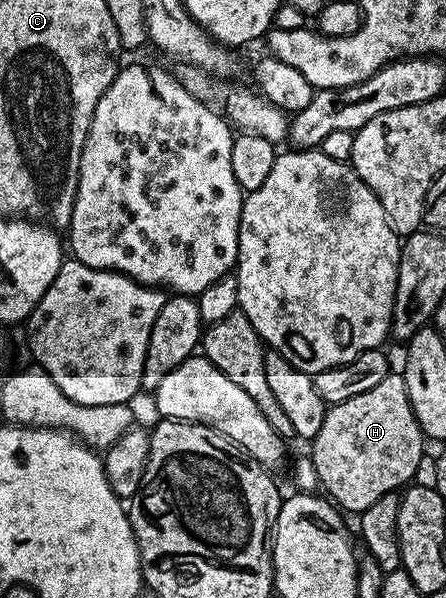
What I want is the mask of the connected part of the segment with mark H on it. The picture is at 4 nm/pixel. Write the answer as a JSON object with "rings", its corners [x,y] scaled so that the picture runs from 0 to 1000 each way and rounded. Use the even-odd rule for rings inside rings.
{"rings":[[[879,622],[863,635],[854,635],[854,642],[845,642],[845,649],[809,656],[809,662],[791,662],[791,669],[774,669],[735,684],[729,702],[720,707],[720,722],[695,734],[693,764],[709,784],[715,813],[724,819],[733,818],[731,831],[762,855],[789,853],[789,861],[803,863],[818,849],[827,849],[827,843],[854,836],[854,829],[888,824],[928,801],[922,798],[937,789],[939,778],[948,773],[948,744],[953,734],[935,709],[935,696],[926,696],[904,627]]]}

